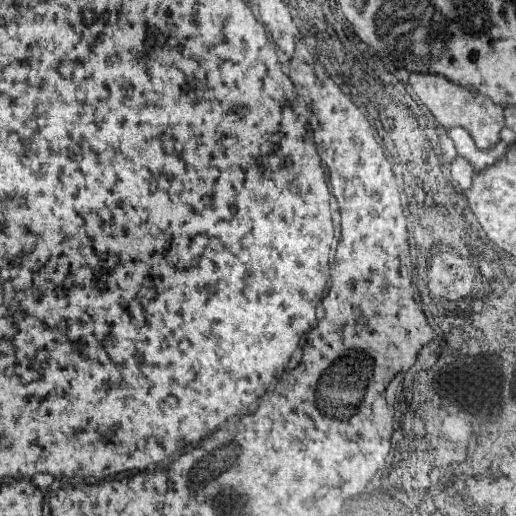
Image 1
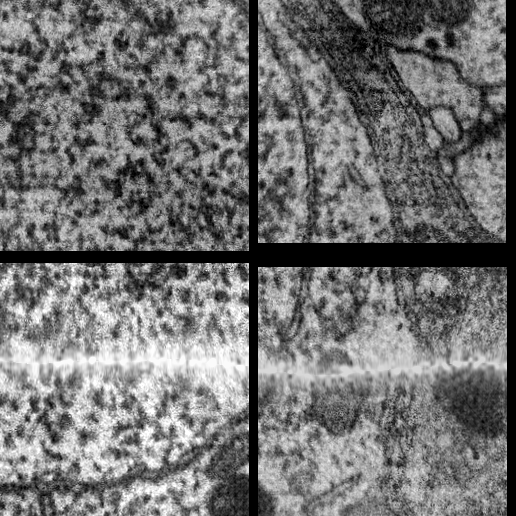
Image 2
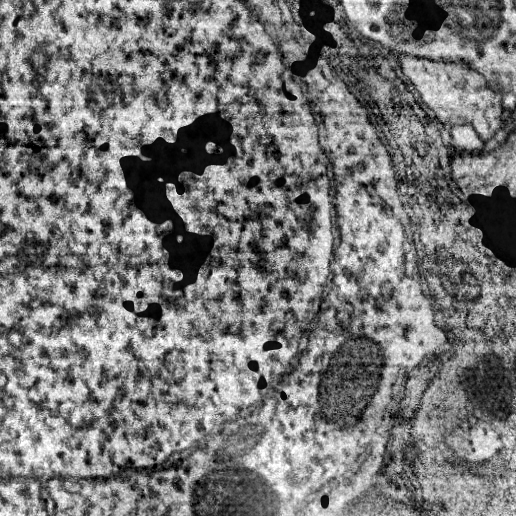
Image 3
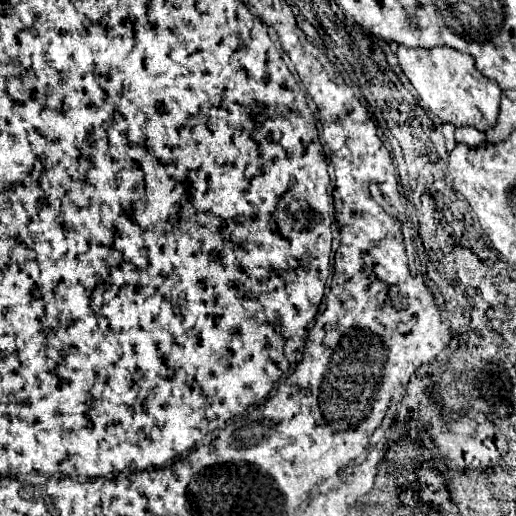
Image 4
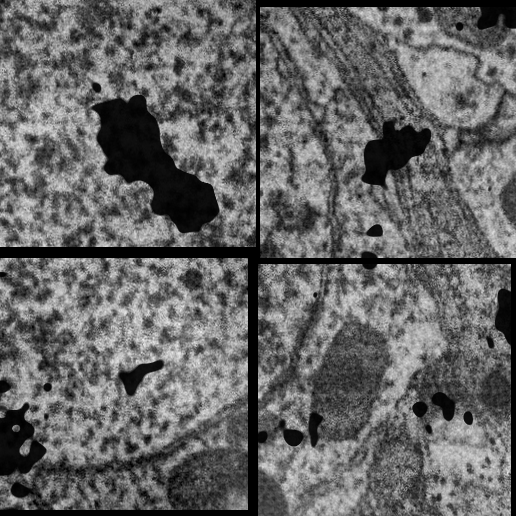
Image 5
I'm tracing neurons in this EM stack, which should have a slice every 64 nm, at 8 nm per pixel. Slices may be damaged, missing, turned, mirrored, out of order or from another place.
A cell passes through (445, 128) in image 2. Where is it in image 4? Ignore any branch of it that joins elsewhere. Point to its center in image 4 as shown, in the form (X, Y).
(466, 136)

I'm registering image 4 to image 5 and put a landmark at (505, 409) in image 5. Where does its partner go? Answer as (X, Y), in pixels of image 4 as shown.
(511, 403)

